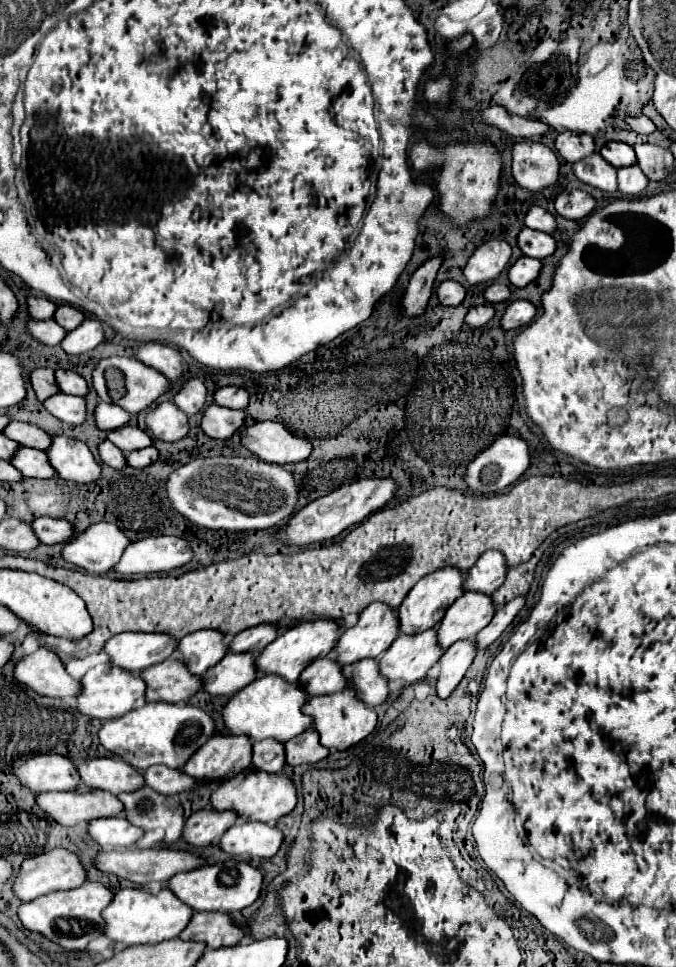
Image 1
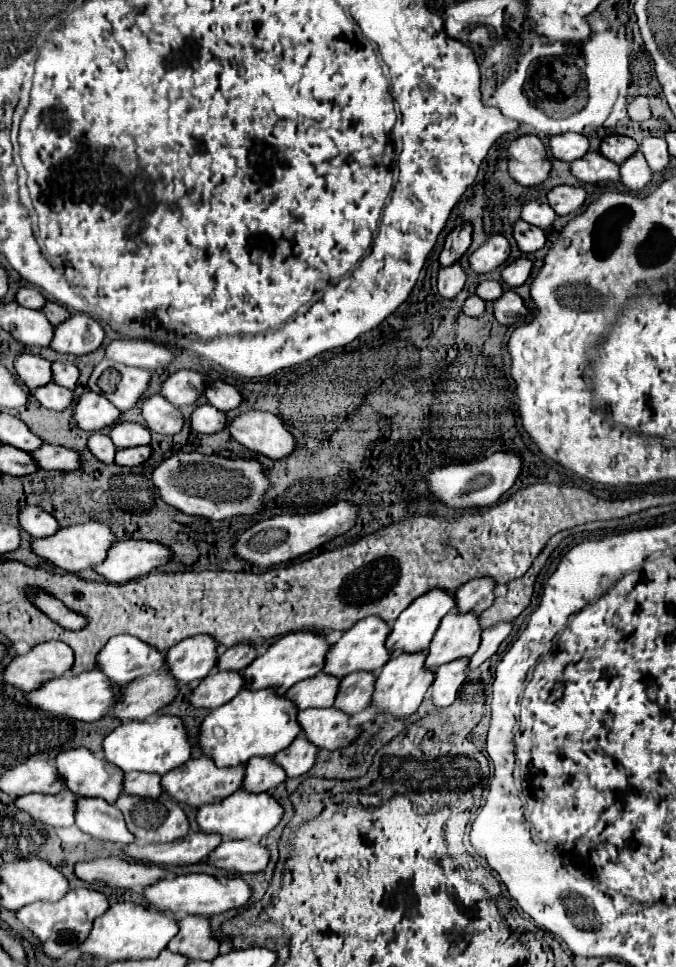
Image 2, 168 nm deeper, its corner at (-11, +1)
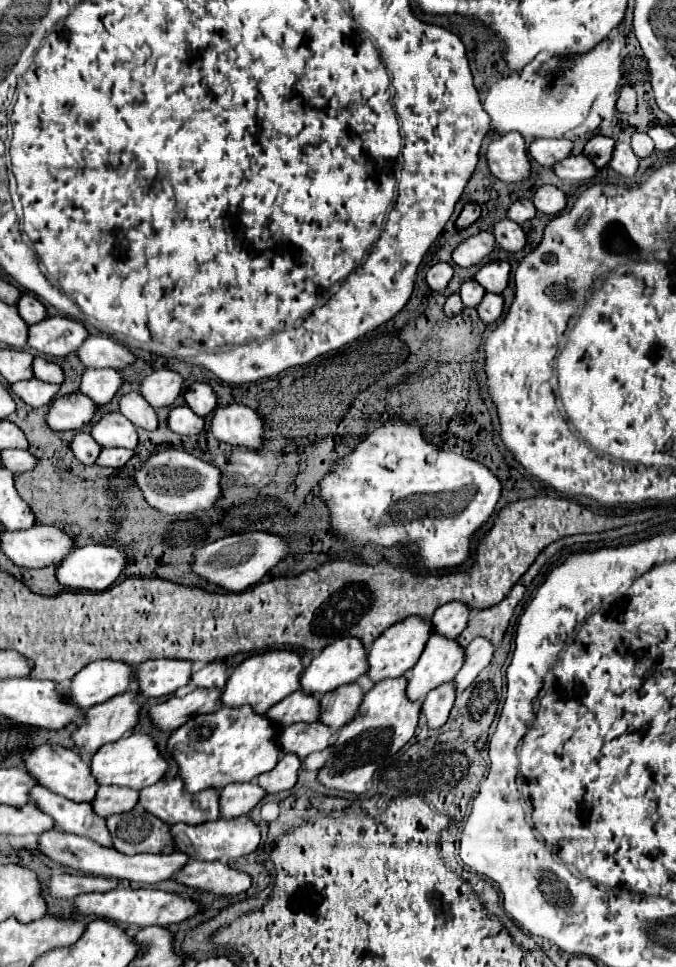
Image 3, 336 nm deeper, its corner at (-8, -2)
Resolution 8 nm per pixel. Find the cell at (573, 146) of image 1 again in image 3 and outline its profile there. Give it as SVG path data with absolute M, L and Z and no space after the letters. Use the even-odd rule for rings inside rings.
M535 139L529 145L531 157L539 165L553 167L553 163L559 163L561 159L567 159L571 155L573 143L567 139Z

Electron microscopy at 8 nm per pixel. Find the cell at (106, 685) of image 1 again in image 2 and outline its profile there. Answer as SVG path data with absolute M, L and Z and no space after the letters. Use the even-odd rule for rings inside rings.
M84 672L84 674L74 674L74 676L60 676L54 680L44 682L38 690L32 690L24 694L30 706L40 708L44 712L50 712L54 716L64 716L64 718L74 718L74 720L84 720L84 722L94 722L98 718L104 718L112 706L112 700L116 700L116 688L108 682L108 678L98 672Z

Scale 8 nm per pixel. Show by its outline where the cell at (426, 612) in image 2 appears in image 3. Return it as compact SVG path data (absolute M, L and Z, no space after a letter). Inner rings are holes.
M405 619L405 623L397 623L397 627L389 627L389 631L385 631L385 635L381 635L381 639L373 641L373 647L369 649L369 671L367 675L377 683L385 677L399 677L405 675L419 659L429 635L431 635L433 627L429 627L427 619Z

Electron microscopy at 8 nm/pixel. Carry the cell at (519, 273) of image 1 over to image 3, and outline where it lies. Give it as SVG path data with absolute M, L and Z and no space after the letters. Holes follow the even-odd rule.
M493 261L479 269L475 281L481 283L489 293L503 293L505 287L509 285L509 277L511 277L511 265L507 261Z

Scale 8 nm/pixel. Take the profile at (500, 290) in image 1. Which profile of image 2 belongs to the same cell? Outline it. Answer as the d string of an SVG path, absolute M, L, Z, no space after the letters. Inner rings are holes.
M484 280L476 286L476 296L480 296L484 302L492 302L500 296L502 292L502 284L500 282L490 282L490 280Z

